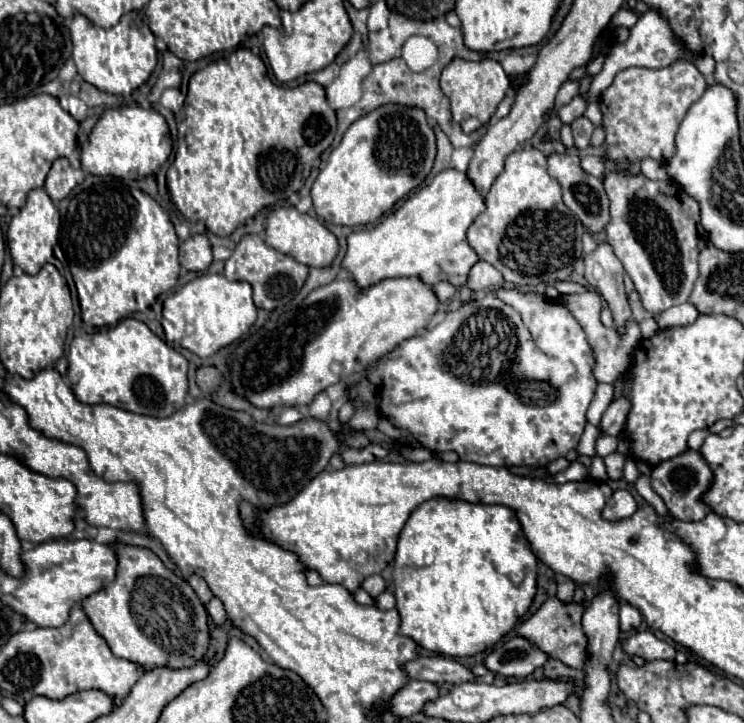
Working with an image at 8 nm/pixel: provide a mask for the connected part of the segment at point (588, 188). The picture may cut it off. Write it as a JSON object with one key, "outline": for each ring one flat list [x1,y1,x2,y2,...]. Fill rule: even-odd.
{"outline":[[551,154,549,156,549,176,555,178,563,190,563,202,581,220,589,234,597,234,609,224,609,198,603,188,603,180,587,174,581,168,581,158,577,154]]}

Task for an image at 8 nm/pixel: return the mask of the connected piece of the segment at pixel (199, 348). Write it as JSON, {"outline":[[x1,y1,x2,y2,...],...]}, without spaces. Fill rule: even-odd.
{"outline":[[203,274,173,292,163,303,161,325,167,341,207,358,239,340,257,320,257,306,245,282,231,282,221,274]]}

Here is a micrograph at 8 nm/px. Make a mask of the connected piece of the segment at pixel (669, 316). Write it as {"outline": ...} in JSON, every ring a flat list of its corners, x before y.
{"outline":[[685,302,685,304,673,306,665,312,661,312,659,316,655,316,655,320,657,320,659,328,665,330,665,328,675,328,675,326,689,326,697,320,697,316,699,316,697,308,691,302]]}

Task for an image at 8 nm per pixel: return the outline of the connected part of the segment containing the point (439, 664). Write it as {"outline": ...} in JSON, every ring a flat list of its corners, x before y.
{"outline":[[433,656,433,658,417,658,405,664,405,672,409,678,413,680,427,680,427,682,435,682,439,686,445,684,463,684,463,682,473,682,475,674,465,668,463,664,459,664,453,658,445,658,445,656]]}

